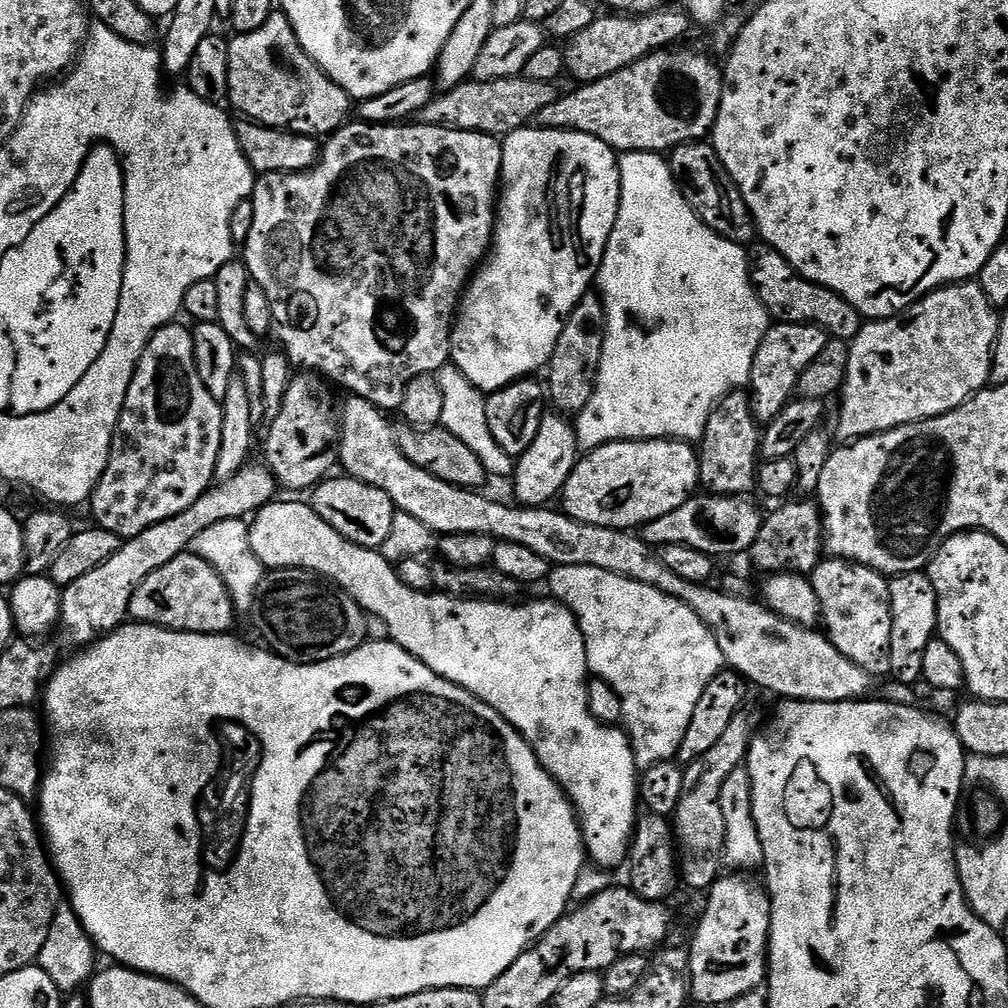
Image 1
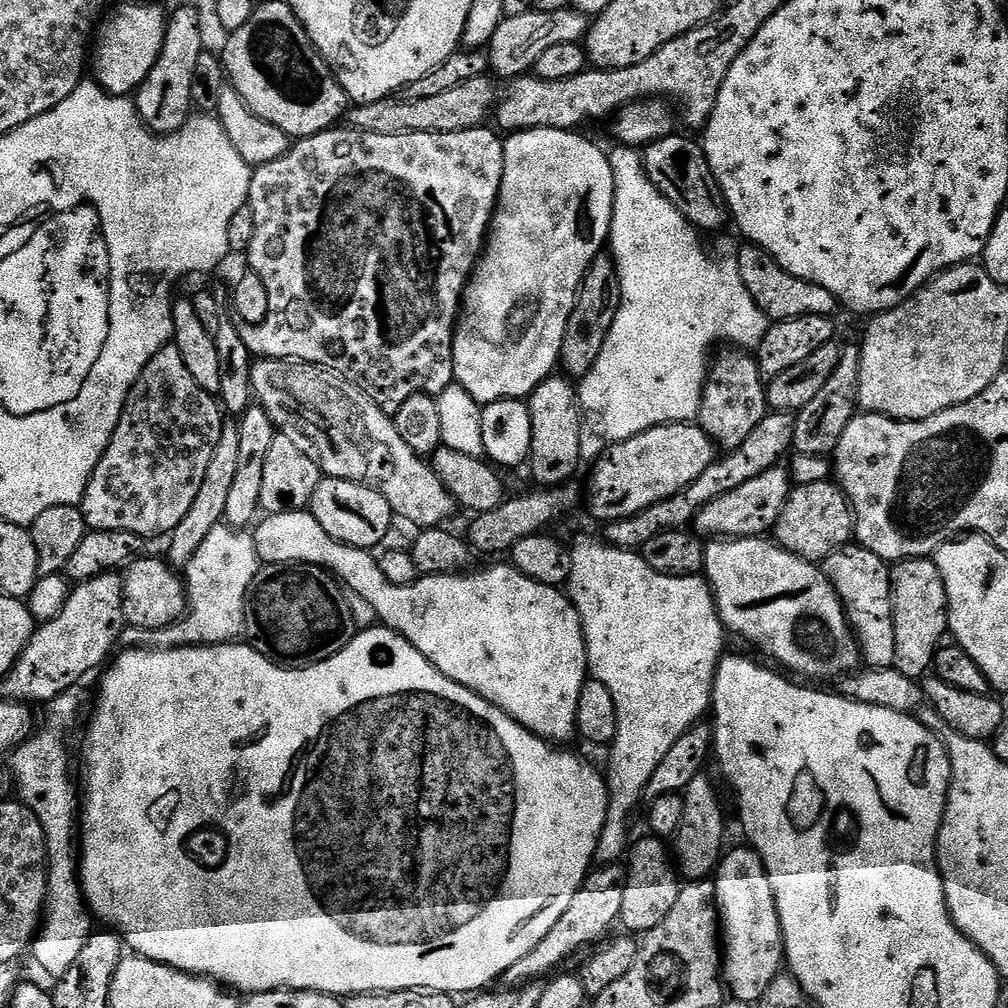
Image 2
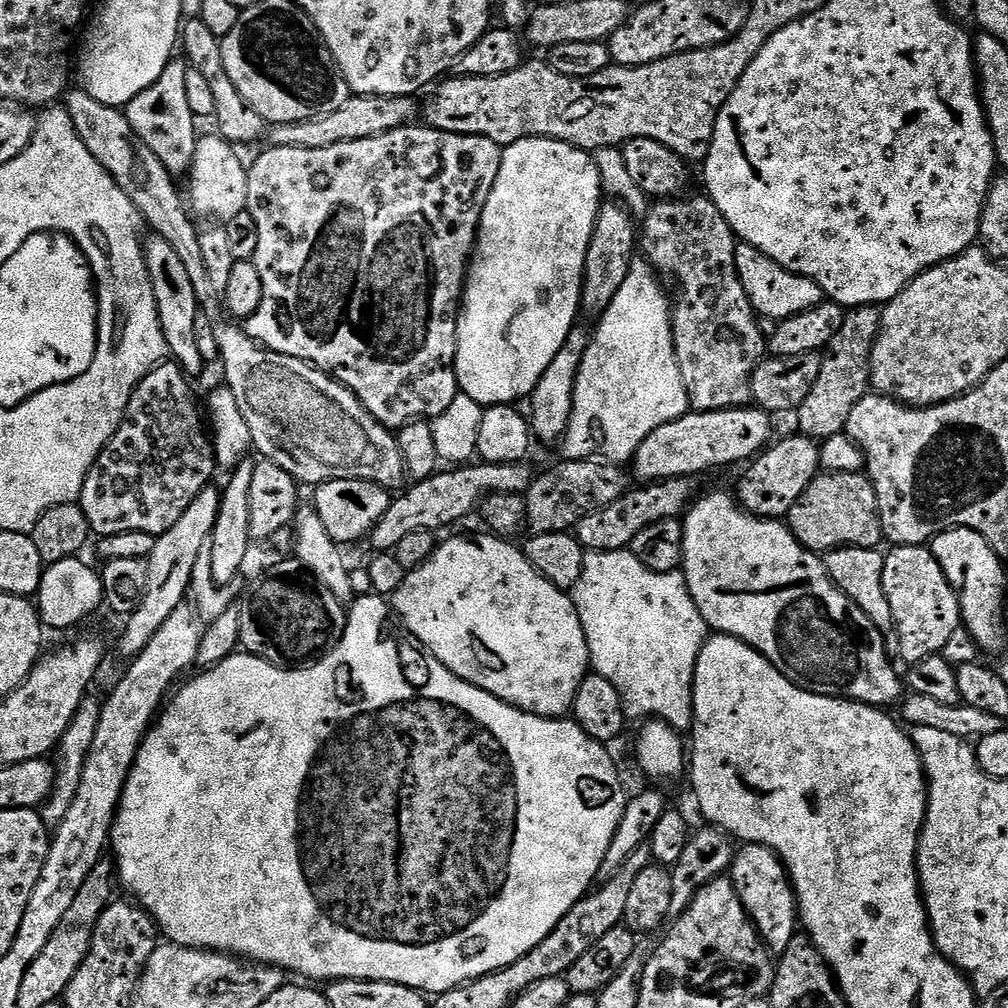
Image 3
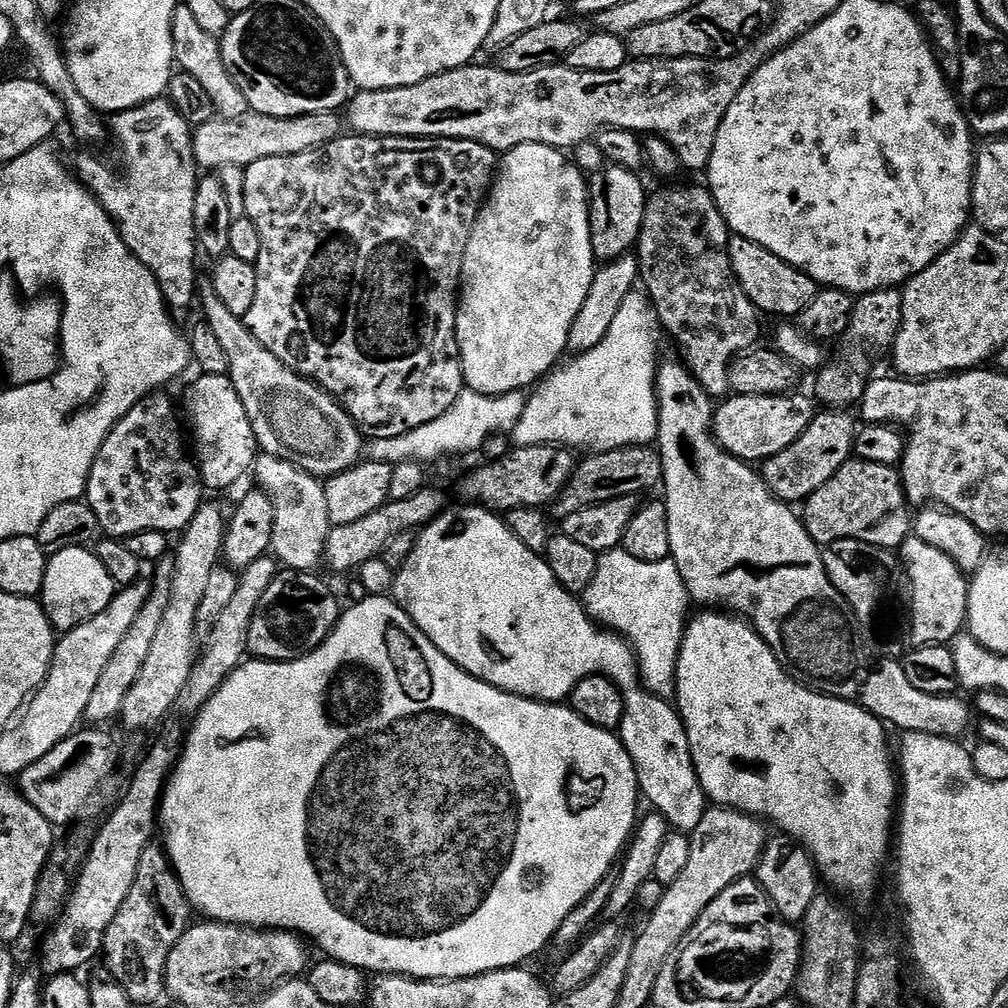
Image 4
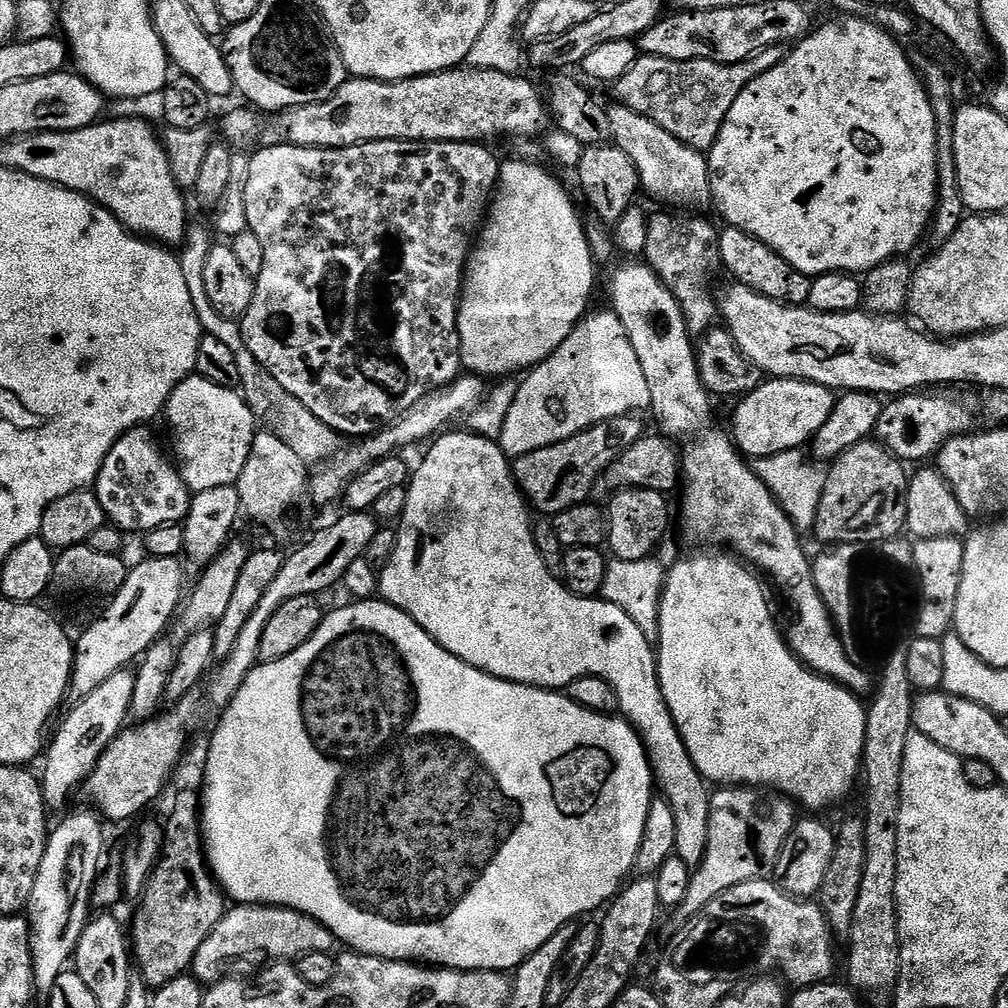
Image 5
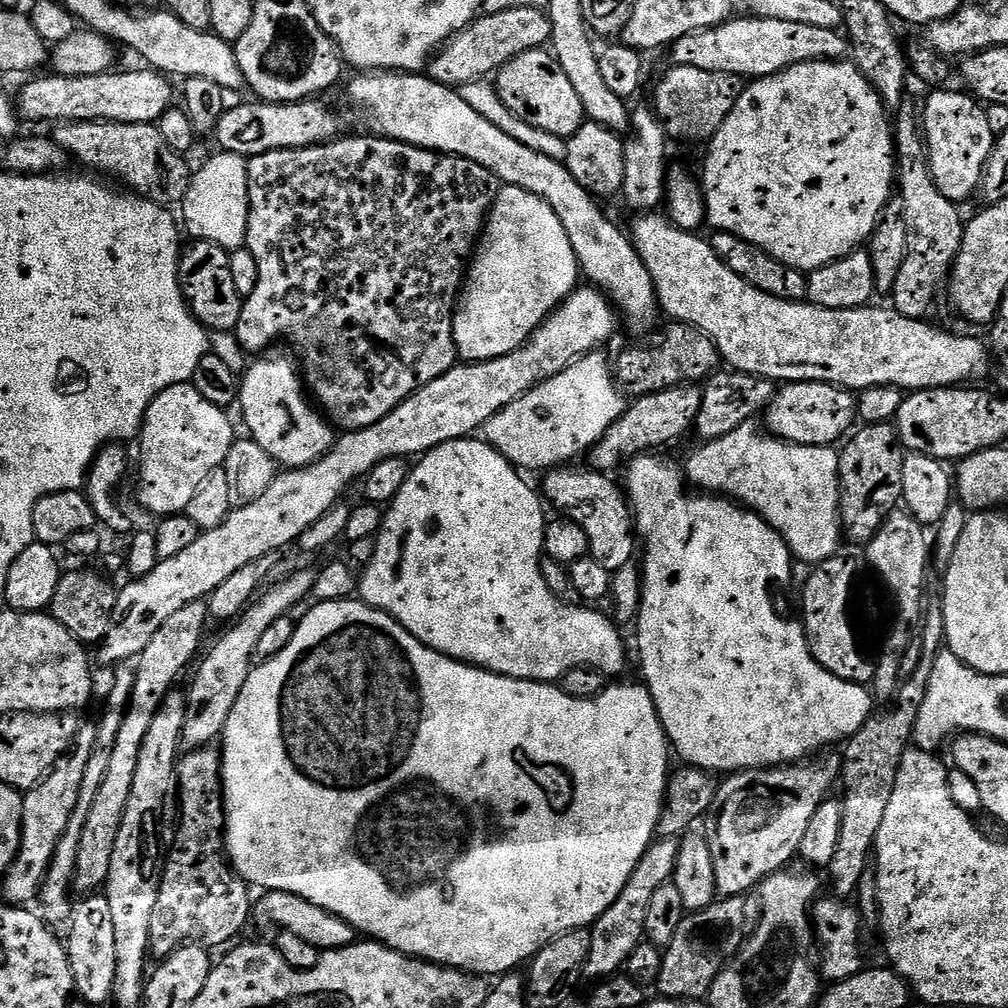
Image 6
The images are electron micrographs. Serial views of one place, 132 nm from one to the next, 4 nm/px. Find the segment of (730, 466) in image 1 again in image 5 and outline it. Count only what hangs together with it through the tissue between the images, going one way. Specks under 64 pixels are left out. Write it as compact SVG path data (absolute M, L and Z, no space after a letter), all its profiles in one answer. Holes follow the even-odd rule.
M660 211L649 217L645 263L679 302L689 333L703 334L718 320L716 300L710 294L710 278L721 267L717 227L696 214Z

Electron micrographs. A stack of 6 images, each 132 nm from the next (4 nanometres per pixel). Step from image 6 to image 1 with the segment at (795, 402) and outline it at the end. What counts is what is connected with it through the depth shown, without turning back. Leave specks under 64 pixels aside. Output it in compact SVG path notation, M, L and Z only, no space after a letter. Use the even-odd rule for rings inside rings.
M611 440L600 448L593 448L577 459L570 478L566 478L566 486L562 493L562 511L578 522L586 522L590 526L606 526L625 530L640 530L644 525L654 522L654 518L662 518L662 514L670 514L670 510L678 510L682 502L686 502L697 491L700 484L700 458L697 449L691 443L682 440Z

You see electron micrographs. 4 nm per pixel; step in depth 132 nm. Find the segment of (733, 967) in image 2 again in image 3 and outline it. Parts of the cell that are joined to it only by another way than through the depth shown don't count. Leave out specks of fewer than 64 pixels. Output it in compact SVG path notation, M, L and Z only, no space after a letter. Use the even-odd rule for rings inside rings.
M744 844L737 847L732 858L730 879L764 943L773 953L784 952L786 946L790 946L790 942L798 934L798 909L796 890L792 887L788 870L776 855L776 851L765 844Z

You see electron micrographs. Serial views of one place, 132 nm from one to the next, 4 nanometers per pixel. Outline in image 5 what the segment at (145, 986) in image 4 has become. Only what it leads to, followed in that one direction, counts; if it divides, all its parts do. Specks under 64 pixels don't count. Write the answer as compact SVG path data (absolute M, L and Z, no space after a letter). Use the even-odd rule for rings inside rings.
M180 792L173 798L168 820L163 821L164 849L160 851L160 860L148 879L143 896L139 897L137 904L140 905L136 908L132 928L130 924L130 956L135 971L137 968L141 972L137 973L152 990L166 986L166 982L185 975L191 969L198 946L206 940L226 911L226 897L208 867L204 851L201 808L202 800L197 793L195 796L192 792Z

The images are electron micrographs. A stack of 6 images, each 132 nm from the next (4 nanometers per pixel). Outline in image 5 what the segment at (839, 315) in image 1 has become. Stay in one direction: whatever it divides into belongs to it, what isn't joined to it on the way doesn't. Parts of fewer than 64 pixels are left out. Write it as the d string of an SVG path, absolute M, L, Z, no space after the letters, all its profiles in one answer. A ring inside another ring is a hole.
M724 226L724 229L721 227L718 233L717 250L720 252L723 271L728 271L736 279L733 281L737 285L754 290L779 304L807 305L813 277L790 266L790 262L786 262L786 258L782 258L770 246L766 246L758 238L754 238L742 230Z

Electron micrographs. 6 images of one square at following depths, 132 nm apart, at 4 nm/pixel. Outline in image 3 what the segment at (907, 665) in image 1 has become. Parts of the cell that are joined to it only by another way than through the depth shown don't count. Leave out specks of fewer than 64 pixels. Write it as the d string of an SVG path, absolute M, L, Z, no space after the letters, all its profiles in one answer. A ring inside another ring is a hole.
M902 544L891 551L884 558L882 590L886 590L886 602L890 602L900 656L905 665L911 666L922 662L922 658L941 655L952 635L961 631L960 598L950 586L942 566L938 566L931 547Z

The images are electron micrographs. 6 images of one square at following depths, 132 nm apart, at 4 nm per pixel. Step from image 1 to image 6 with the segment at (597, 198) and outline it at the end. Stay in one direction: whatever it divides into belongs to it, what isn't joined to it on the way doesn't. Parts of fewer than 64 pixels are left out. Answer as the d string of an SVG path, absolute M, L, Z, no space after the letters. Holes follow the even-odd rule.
M501 187L466 269L456 314L452 317L457 357L464 362L479 362L518 350L536 333L536 328L558 307L560 301L576 291L576 279L580 280L581 276L574 247L558 220L558 214L554 214L547 202L534 193L516 187Z

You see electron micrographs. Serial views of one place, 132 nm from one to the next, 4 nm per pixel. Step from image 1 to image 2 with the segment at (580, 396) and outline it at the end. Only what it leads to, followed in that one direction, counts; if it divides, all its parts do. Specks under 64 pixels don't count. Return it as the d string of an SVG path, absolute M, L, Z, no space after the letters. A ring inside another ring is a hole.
M601 254L594 258L594 262L586 270L584 280L580 283L580 291L576 294L576 305L570 314L566 334L562 338L560 364L569 377L586 378L590 370L596 368L598 354L602 354L602 346L606 346L606 334L610 334L610 326L614 326L614 318L619 309L620 274L611 255Z

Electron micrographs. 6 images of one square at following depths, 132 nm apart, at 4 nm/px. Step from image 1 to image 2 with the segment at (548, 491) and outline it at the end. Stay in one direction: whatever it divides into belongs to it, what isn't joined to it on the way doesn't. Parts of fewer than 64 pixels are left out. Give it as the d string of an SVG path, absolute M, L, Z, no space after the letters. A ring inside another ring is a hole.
M553 374L541 382L526 400L530 424L533 426L530 465L532 464L532 476L537 480L535 483L540 486L569 483L575 477L572 475L575 474L576 467L582 464L580 447L584 438L578 388L571 379L559 375Z

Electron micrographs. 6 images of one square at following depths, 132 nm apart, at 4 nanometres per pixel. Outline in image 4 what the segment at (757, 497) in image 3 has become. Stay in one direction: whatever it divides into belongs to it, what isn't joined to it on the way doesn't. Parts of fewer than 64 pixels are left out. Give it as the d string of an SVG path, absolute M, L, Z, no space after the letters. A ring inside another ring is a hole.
M844 410L817 411L813 415L808 429L795 442L790 446L786 446L786 450L782 450L778 454L771 456L770 459L763 461L758 475L777 500L803 502L807 500L810 494L814 494L814 490L818 490L818 486L826 486L826 482L830 482L830 478L834 474L838 474L840 467L852 456L852 442L856 437L858 427L857 421L855 419L852 421L848 415L849 413Z

